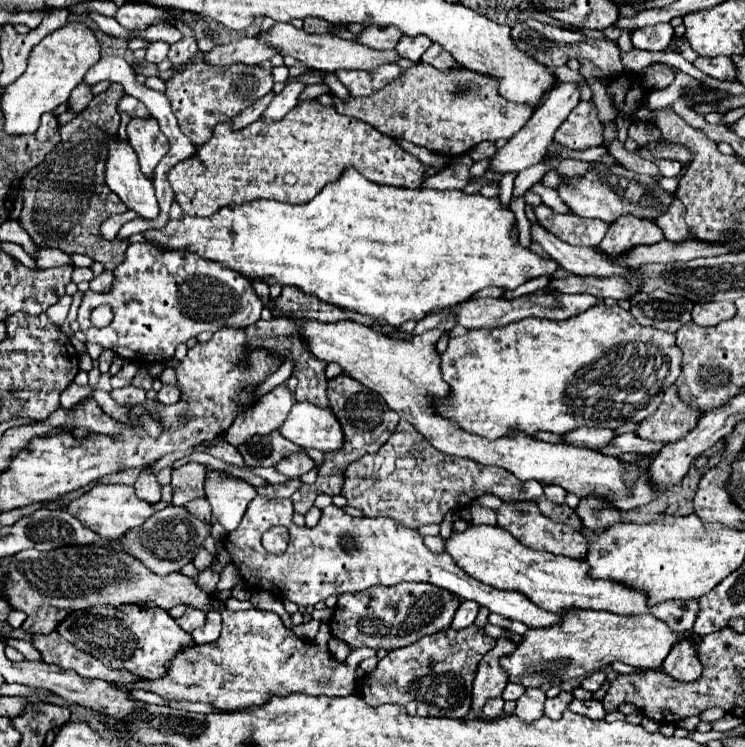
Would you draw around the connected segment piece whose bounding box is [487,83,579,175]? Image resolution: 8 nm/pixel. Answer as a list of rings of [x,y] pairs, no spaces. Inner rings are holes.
[[[559,83],[559,87],[551,89],[547,93],[547,97],[543,99],[543,103],[537,107],[535,115],[527,121],[527,125],[523,127],[523,131],[515,133],[503,147],[497,149],[497,153],[489,159],[489,173],[499,173],[499,175],[507,175],[507,173],[519,173],[531,165],[537,165],[543,161],[545,149],[547,145],[553,141],[553,133],[557,131],[557,127],[567,119],[567,115],[573,111],[573,107],[579,103],[579,91],[573,83]]]

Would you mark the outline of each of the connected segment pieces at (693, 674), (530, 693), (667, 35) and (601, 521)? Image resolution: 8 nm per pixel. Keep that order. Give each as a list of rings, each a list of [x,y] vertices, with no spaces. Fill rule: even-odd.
[[[681,639],[665,657],[661,669],[679,681],[695,681],[701,675],[701,663],[695,657],[695,639]]]
[[[527,689],[523,697],[517,699],[517,709],[515,715],[523,719],[525,723],[533,723],[535,719],[543,717],[543,703],[545,703],[545,693],[541,689]]]
[[[669,23],[643,27],[634,30],[630,38],[634,48],[645,49],[645,51],[665,51],[673,39],[673,27]]]
[[[581,499],[577,515],[581,517],[583,525],[593,531],[603,531],[609,525],[621,521],[619,509],[615,509],[611,505],[603,505],[597,499]]]

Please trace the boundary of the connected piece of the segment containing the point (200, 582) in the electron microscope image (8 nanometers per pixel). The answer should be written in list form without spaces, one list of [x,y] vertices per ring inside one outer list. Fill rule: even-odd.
[[[205,569],[205,571],[201,571],[199,577],[197,577],[197,587],[199,587],[201,591],[205,591],[205,593],[211,595],[211,593],[215,593],[217,581],[219,581],[219,573],[213,573],[213,571]]]

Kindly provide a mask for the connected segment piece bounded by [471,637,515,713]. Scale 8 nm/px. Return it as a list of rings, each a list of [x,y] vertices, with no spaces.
[[[499,637],[497,645],[481,659],[479,669],[477,669],[477,677],[473,681],[473,705],[471,705],[471,709],[475,713],[481,713],[483,705],[491,697],[503,695],[503,689],[509,683],[509,679],[507,679],[507,673],[499,665],[499,657],[509,655],[513,649],[515,649],[513,641]]]

